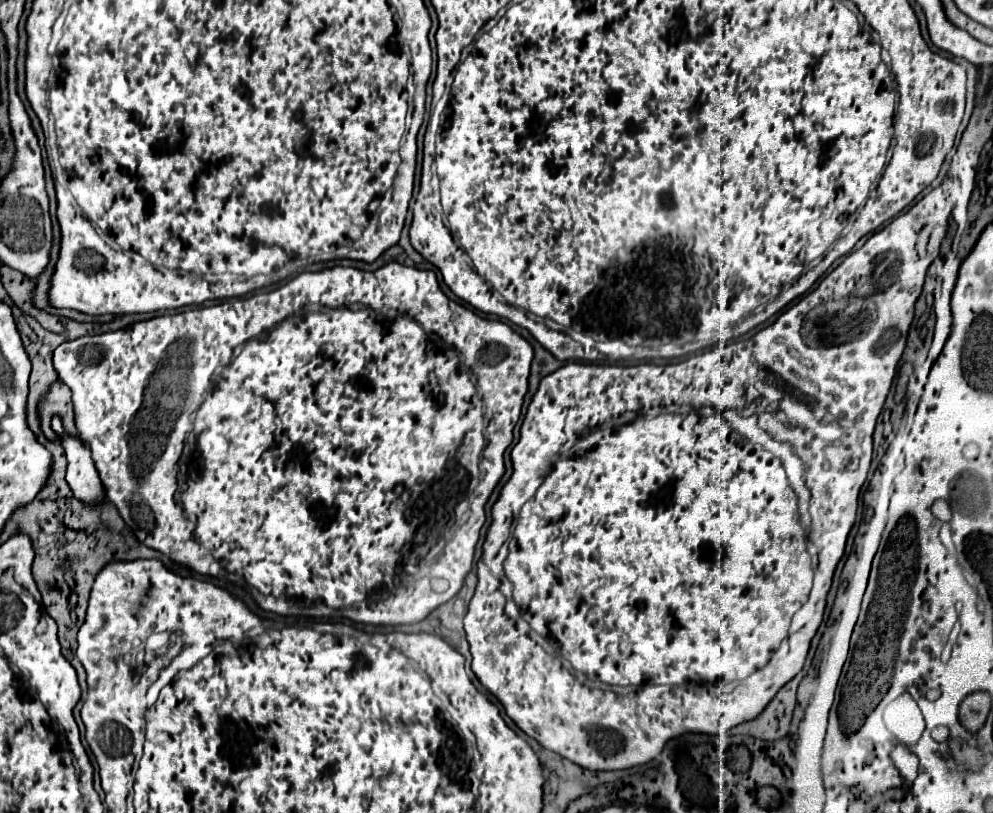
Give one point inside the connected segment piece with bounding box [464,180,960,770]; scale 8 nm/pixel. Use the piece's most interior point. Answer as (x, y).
(630, 575)

